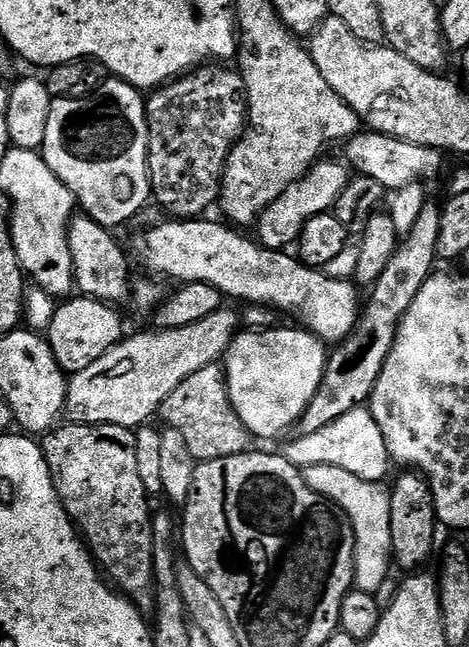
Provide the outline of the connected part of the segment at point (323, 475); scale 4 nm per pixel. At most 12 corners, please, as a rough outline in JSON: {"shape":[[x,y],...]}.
{"shape":[[338,466],[303,474],[356,532],[355,589],[392,568],[389,489]]}

